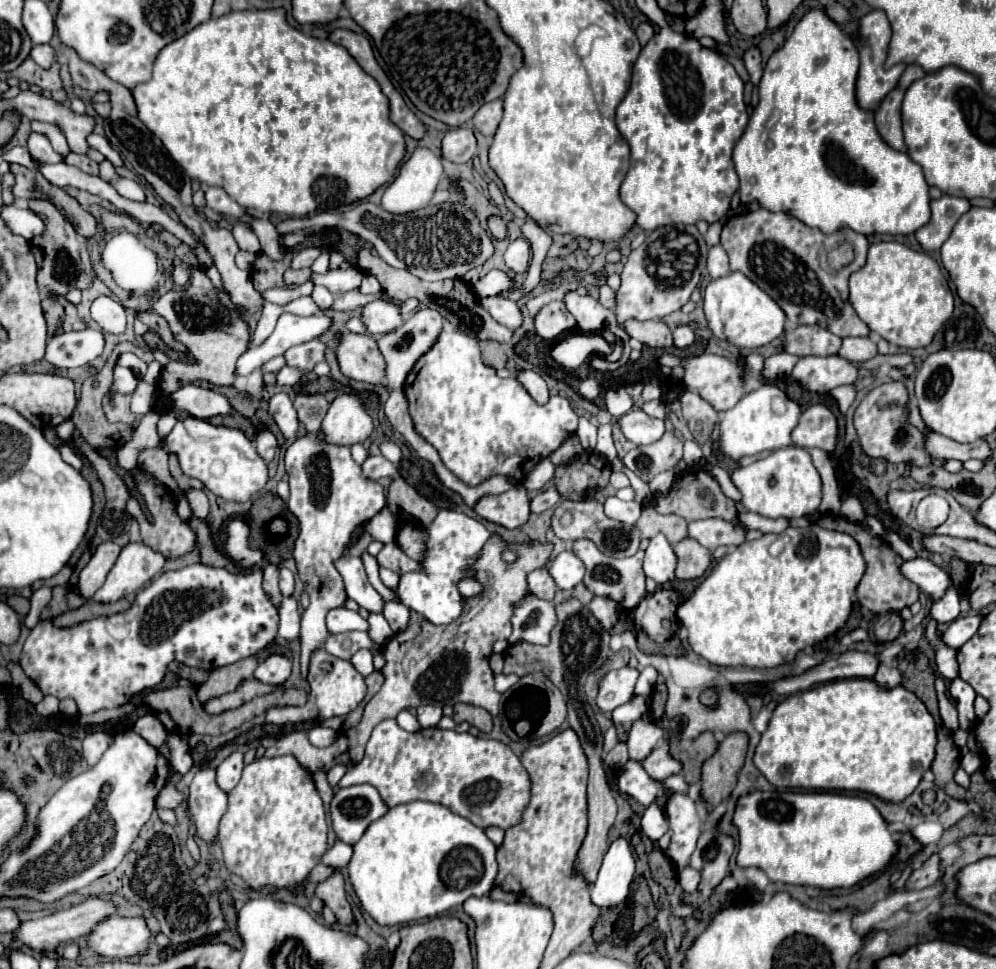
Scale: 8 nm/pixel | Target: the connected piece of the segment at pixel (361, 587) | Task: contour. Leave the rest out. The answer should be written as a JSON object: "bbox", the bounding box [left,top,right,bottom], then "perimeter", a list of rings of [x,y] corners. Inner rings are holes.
{"bbox":[336,556,384,614],"perimeter":[[[342,556],[336,562],[336,568],[344,578],[348,598],[356,600],[360,604],[360,608],[366,608],[372,614],[382,614],[384,600],[372,588],[372,584],[368,582],[368,576],[366,576],[362,560],[360,558],[352,558],[352,556]]]}

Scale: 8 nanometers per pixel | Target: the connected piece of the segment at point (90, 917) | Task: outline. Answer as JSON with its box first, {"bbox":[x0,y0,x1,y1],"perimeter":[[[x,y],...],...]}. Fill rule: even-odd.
{"bbox":[12,898,114,952],"perimeter":[[[88,898],[86,902],[82,904],[76,904],[76,906],[70,906],[66,910],[60,910],[60,912],[54,912],[50,916],[44,916],[44,918],[38,918],[38,920],[28,920],[28,922],[22,922],[18,926],[16,932],[12,932],[14,940],[24,944],[28,950],[34,950],[34,952],[40,952],[40,950],[56,950],[60,944],[72,944],[76,940],[80,940],[82,936],[86,936],[100,920],[108,918],[114,914],[114,906],[102,898]]]}

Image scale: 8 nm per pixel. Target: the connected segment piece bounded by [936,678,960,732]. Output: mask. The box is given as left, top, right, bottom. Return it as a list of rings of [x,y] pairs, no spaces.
[[[938,678],[938,680],[936,680],[936,692],[938,692],[938,704],[940,704],[942,722],[944,722],[944,726],[946,726],[948,730],[956,732],[956,730],[960,728],[960,726],[958,726],[958,712],[956,712],[956,708],[952,706],[952,702],[944,696],[944,690],[946,690],[944,680]]]

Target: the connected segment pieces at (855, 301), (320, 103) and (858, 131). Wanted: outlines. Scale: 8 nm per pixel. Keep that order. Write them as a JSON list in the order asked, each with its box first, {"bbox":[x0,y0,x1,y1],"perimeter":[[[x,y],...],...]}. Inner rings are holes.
[{"bbox":[850,242,954,348],"perimeter":[[[878,242],[868,250],[864,268],[850,274],[850,304],[868,328],[900,348],[928,346],[952,316],[954,296],[936,260],[898,242]]]},{"bbox":[132,8,406,216],"perimeter":[[[284,8],[240,10],[240,12],[230,12],[230,14],[226,14],[226,16],[220,16],[220,18],[210,18],[210,20],[206,20],[204,24],[198,24],[196,28],[192,28],[192,32],[184,34],[180,40],[172,40],[172,44],[166,44],[166,46],[158,52],[158,56],[156,56],[156,60],[154,60],[152,78],[150,78],[148,82],[142,82],[142,84],[138,84],[136,88],[132,88],[132,96],[134,96],[136,108],[138,108],[140,120],[146,124],[146,128],[148,128],[154,136],[158,136],[158,138],[162,140],[164,148],[166,148],[166,150],[170,152],[170,156],[188,172],[190,178],[194,178],[194,180],[198,180],[198,182],[202,182],[202,184],[208,184],[208,186],[220,186],[220,188],[224,188],[224,190],[228,192],[228,196],[232,196],[240,206],[244,206],[244,208],[258,208],[258,210],[262,210],[262,212],[266,212],[266,214],[306,216],[306,214],[316,212],[318,208],[322,208],[322,210],[334,210],[334,208],[340,208],[340,206],[344,206],[344,204],[352,204],[352,202],[356,202],[356,200],[362,200],[362,198],[370,196],[376,188],[380,188],[382,184],[386,184],[386,182],[390,182],[390,180],[394,178],[394,172],[396,172],[396,168],[398,168],[398,164],[400,164],[400,160],[402,160],[402,156],[404,156],[404,152],[406,152],[404,134],[402,134],[402,130],[388,118],[388,98],[382,94],[378,82],[376,82],[372,76],[368,76],[368,74],[356,64],[356,60],[350,56],[350,52],[348,52],[344,46],[332,44],[330,40],[320,40],[320,38],[314,38],[314,36],[306,36],[306,34],[302,34],[300,30],[292,28],[292,26],[288,24],[288,20],[286,20]]]},{"bbox":[732,8,930,236],"perimeter":[[[810,8],[802,20],[796,24],[794,32],[790,34],[790,38],[784,42],[782,48],[778,48],[770,58],[768,64],[764,68],[762,80],[760,80],[760,98],[758,104],[750,116],[750,122],[746,126],[746,130],[742,132],[740,140],[734,146],[732,152],[732,160],[736,166],[736,174],[740,178],[740,202],[742,204],[750,204],[750,202],[758,202],[762,208],[770,210],[770,212],[784,212],[800,222],[804,222],[810,228],[820,228],[824,234],[834,234],[840,228],[850,228],[854,232],[860,232],[864,236],[870,234],[914,234],[916,230],[920,230],[924,224],[928,224],[930,220],[930,186],[924,180],[922,168],[920,164],[912,162],[908,158],[906,152],[894,150],[892,146],[888,146],[884,142],[884,138],[880,136],[880,132],[876,132],[876,122],[874,122],[874,110],[864,110],[858,100],[856,100],[856,78],[858,78],[858,66],[860,66],[860,54],[852,42],[852,38],[848,34],[844,34],[844,30],[832,20],[828,18],[828,14],[820,8]]]}]

